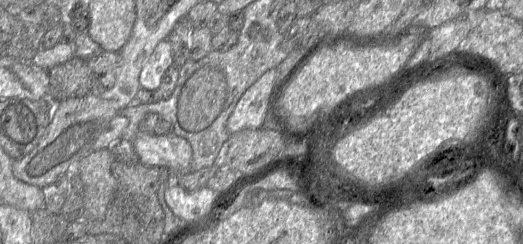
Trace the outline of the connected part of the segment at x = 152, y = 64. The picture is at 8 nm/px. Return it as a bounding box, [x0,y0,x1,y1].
[139,39,172,90]

